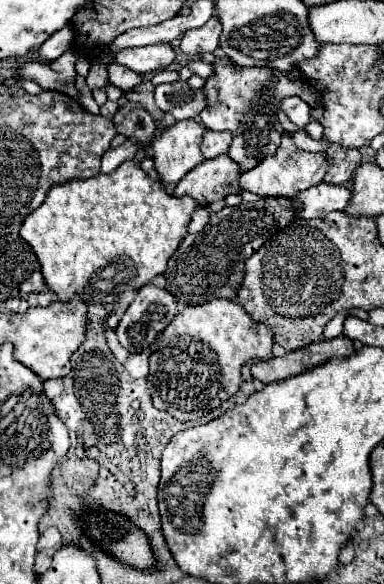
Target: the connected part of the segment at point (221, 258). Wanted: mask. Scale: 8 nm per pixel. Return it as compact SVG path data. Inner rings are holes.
M265 197L239 207L225 207L213 213L203 231L187 235L169 259L165 271L167 291L185 305L201 305L211 299L235 299L243 283L245 259L251 257L267 239L287 227L293 219L293 205L287 197Z

